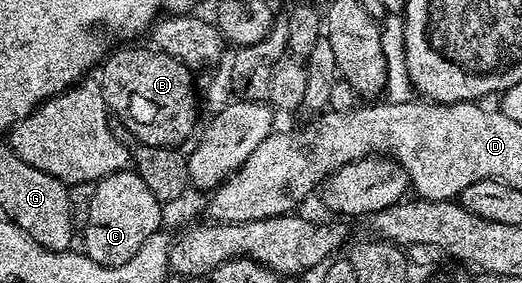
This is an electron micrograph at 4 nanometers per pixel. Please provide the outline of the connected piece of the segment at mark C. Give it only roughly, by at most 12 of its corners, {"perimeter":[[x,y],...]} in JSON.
{"perimeter":[[135,170],[101,179],[83,254],[122,265],[161,230]]}

